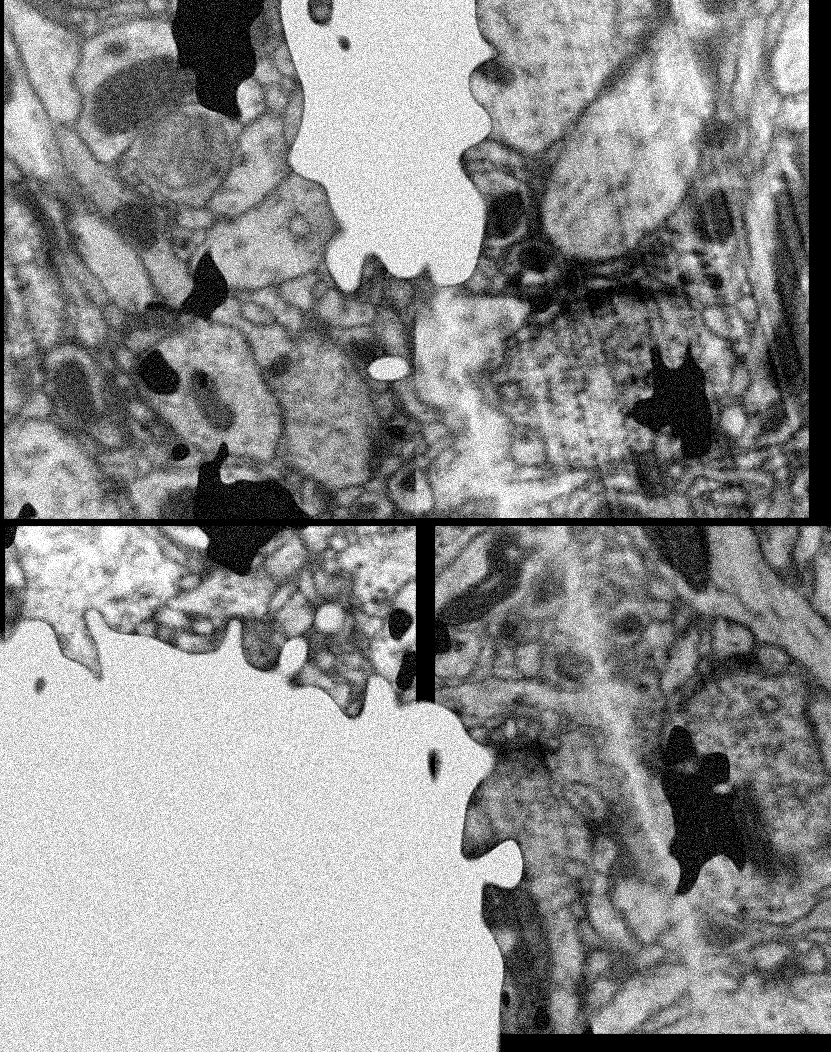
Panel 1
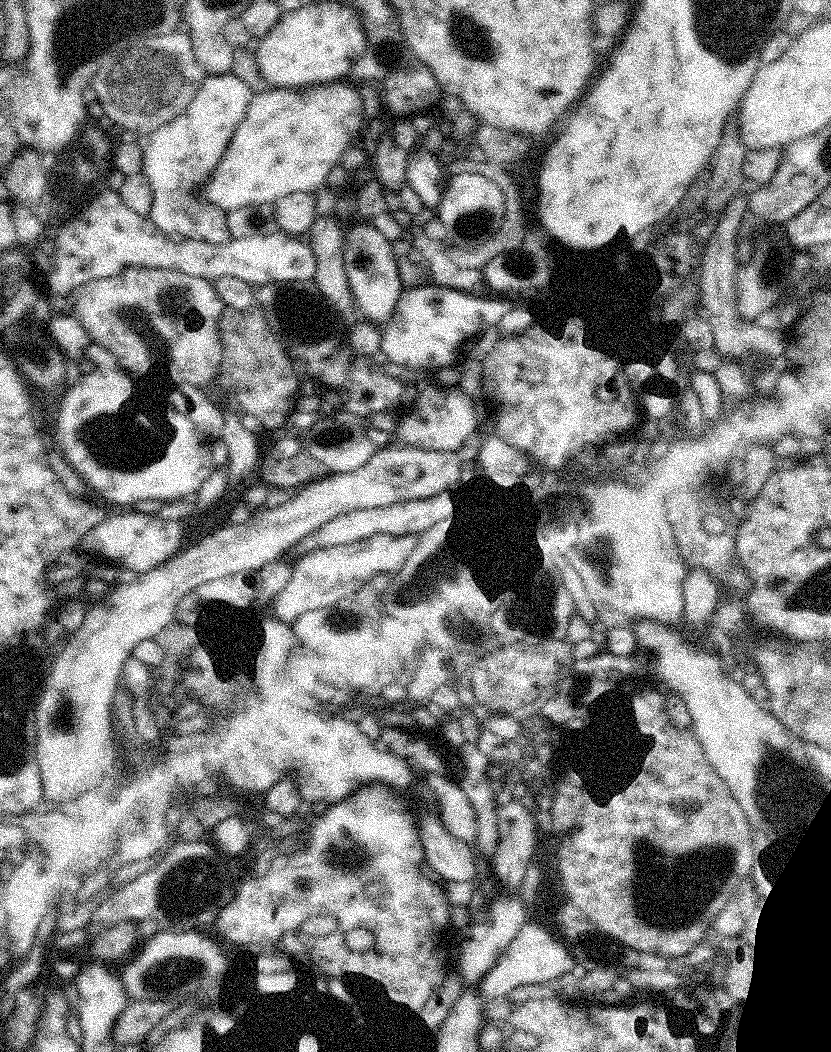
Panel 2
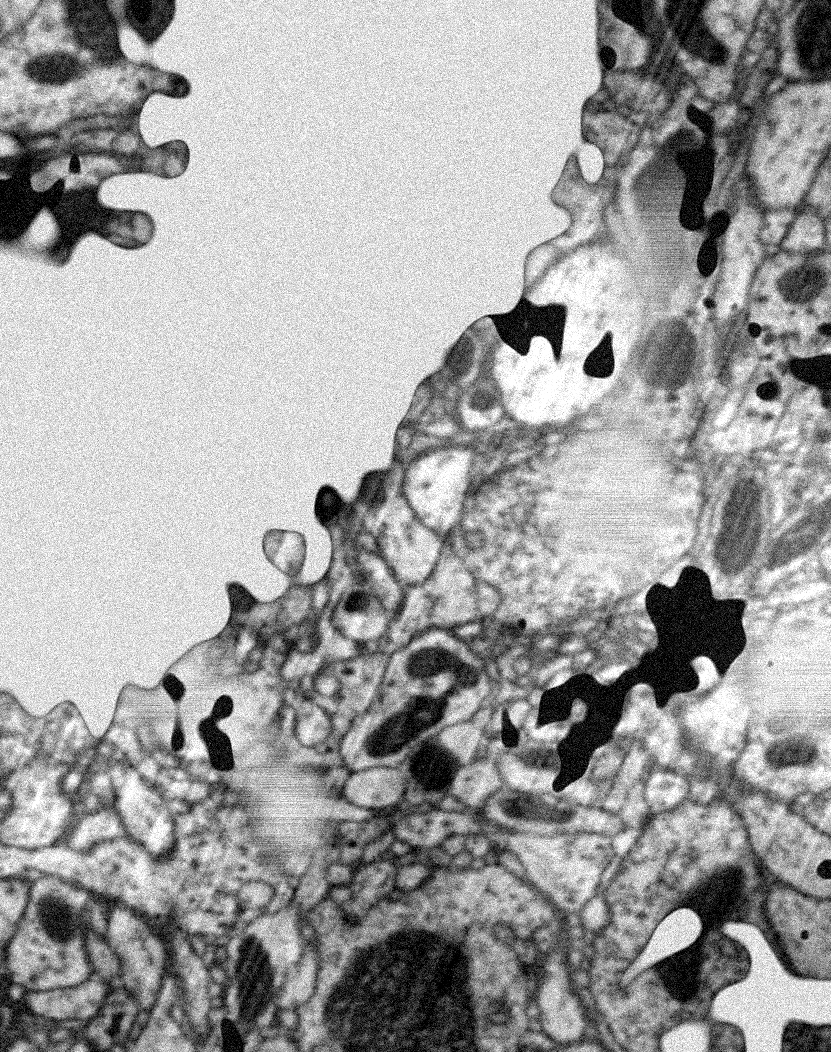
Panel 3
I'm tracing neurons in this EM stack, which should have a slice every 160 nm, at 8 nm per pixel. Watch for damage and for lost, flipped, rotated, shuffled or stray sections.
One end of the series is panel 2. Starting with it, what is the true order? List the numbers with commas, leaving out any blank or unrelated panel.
2, 1, 3

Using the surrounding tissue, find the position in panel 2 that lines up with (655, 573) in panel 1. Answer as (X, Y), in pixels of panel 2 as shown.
(571, 576)

